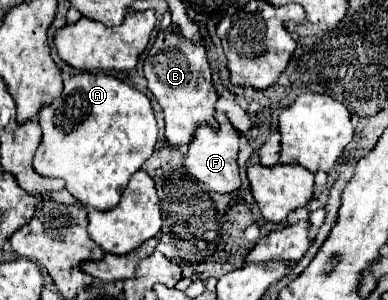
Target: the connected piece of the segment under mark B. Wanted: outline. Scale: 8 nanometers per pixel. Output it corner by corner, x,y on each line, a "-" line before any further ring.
176,25
160,31
144,59
144,77
148,79
148,89
154,93
162,107
166,121
166,139
172,147
186,147
192,141
192,133
198,123
214,125
212,115
218,95
212,85
210,65
202,41
192,43
180,33

